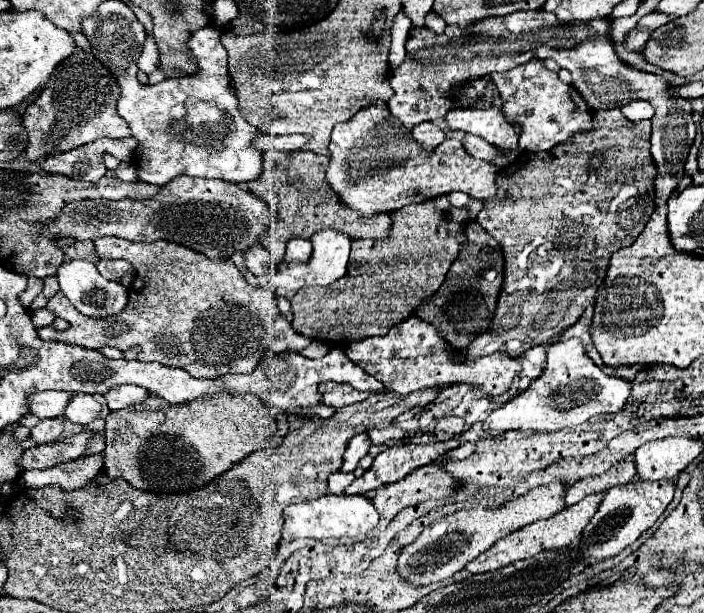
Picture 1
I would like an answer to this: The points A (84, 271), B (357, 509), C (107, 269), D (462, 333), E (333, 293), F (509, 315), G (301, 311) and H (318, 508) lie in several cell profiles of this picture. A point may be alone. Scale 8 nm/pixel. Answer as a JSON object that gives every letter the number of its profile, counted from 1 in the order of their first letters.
{"A":1,"B":2,"C":3,"D":4,"E":5,"F":6,"G":5,"H":2}

